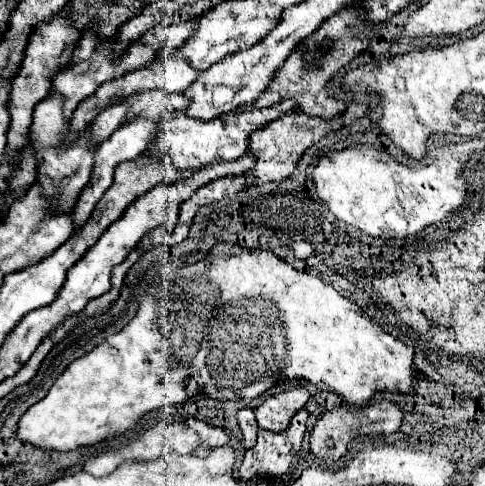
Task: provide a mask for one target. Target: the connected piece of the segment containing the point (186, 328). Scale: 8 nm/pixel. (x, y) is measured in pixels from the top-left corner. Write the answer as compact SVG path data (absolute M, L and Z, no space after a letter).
M219 242L213 248L213 258L211 264L205 266L203 270L193 270L187 268L187 272L183 274L183 278L177 284L179 288L171 288L171 292L167 292L163 296L163 304L157 296L147 296L135 318L117 334L109 336L107 340L103 340L97 348L93 348L89 354L77 358L75 362L71 362L65 372L55 380L55 384L51 386L51 390L47 392L47 396L39 402L35 402L19 420L19 430L17 430L17 438L21 442L29 442L41 450L77 450L81 446L91 446L97 444L109 436L117 436L121 432L125 432L127 428L131 428L145 412L149 410L157 410L169 404L181 404L181 402L189 402L195 400L199 396L209 396L215 400L253 400L259 394L263 394L265 390L277 386L279 382L285 380L295 380L295 378L305 378L311 384L315 384L319 390L325 392L333 392L339 394L347 404L365 404L377 390L399 390L399 392L411 392L411 384L413 384L413 348L403 344L401 340L395 340L389 332L385 332L375 320L371 320L355 302L351 302L349 298L345 298L343 294L339 294L333 286L325 284L321 278L305 274L295 270L291 264L283 262L281 258L277 258L273 252L269 250L243 250L239 244L227 244L227 242Z

